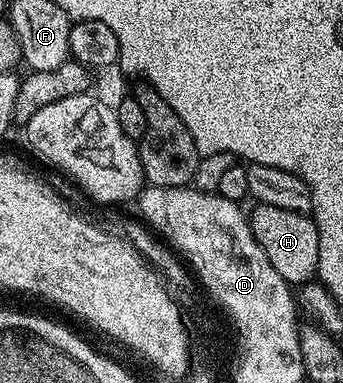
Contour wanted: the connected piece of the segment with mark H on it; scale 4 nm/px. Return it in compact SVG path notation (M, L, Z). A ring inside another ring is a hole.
M257 203L254 208L250 212L252 233L258 246L262 246L266 258L270 258L270 266L282 274L289 286L315 281L318 270L318 230L311 215L261 203Z

